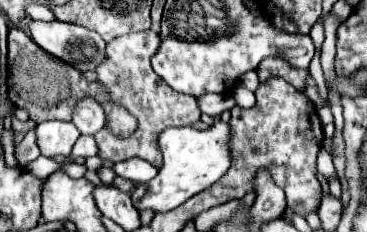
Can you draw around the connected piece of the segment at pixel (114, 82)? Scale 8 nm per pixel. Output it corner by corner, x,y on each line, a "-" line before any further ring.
151,31
127,33
121,37
115,37
107,43
105,59
95,69
97,83
101,83
107,91
109,99
115,105
125,107
139,121
139,125
129,137
115,135
111,131
111,127
107,127
107,125
101,131
97,131
93,137
97,141
97,147
101,149
99,157
109,159
113,163
139,157
139,159
145,159
151,165
159,167
161,159
159,159
157,143
155,143
159,131
163,131
167,127
181,127
181,125
191,127
193,123
199,121
201,109
197,105
197,99
191,95
177,93
167,83
163,83
163,79
153,71
151,57
157,53
157,49
159,49
159,35
157,33
153,35

